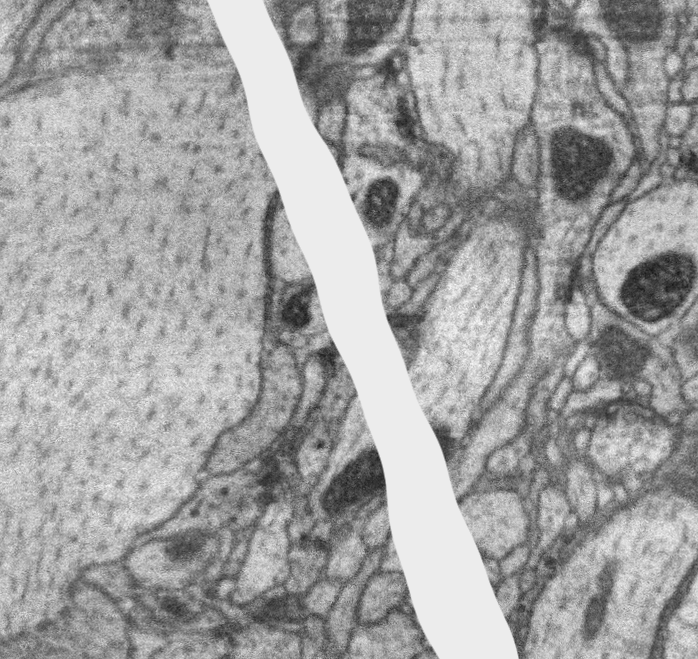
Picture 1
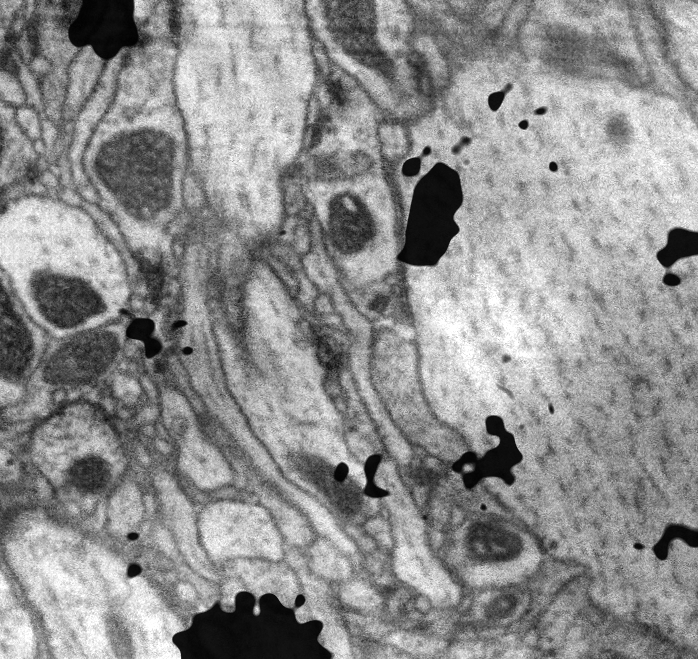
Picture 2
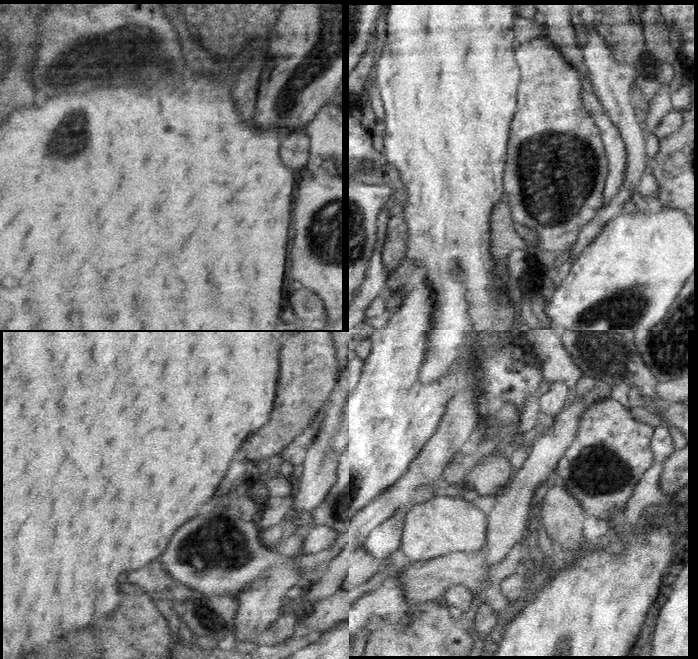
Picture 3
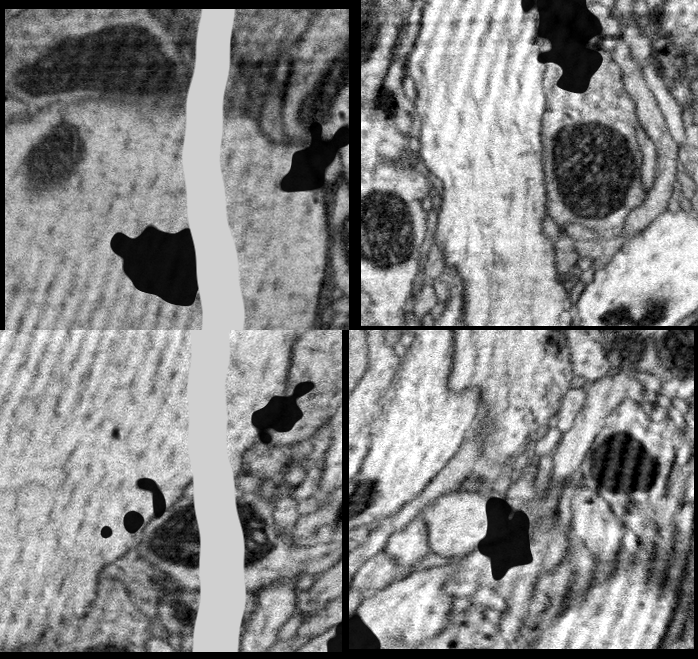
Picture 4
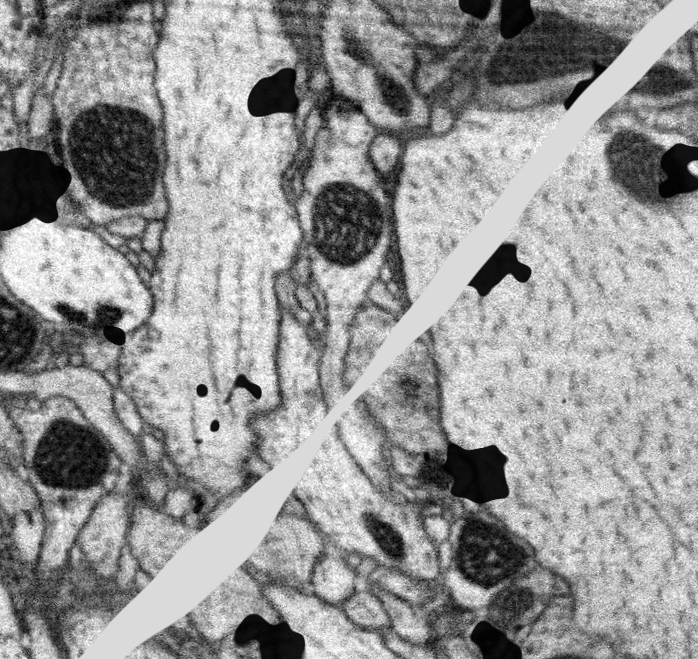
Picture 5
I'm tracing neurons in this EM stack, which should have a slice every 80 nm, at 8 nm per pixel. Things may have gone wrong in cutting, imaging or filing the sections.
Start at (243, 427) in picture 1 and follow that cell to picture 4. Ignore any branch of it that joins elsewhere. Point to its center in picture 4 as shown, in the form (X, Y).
(331, 355)

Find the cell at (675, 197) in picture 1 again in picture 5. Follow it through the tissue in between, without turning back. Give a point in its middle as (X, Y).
(68, 275)

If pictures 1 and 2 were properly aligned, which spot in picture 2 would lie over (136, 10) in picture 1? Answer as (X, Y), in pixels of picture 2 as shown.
(538, 0)

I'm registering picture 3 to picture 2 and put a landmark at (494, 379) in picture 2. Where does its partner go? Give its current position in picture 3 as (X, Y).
(205, 381)

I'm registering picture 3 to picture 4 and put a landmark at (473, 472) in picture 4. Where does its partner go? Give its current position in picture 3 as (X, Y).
(439, 477)

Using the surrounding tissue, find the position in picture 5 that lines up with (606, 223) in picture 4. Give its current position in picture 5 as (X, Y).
(112, 213)

